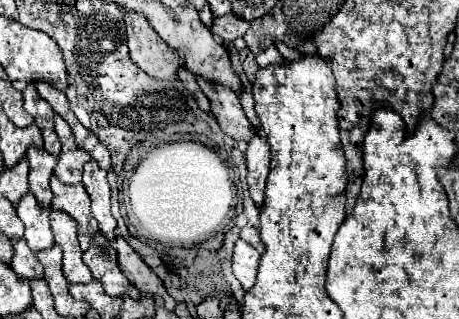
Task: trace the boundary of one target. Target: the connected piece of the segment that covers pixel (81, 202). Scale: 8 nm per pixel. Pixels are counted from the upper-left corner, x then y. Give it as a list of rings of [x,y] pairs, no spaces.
[[[55,175],[51,177],[51,191],[53,191],[53,199],[51,199],[51,209],[59,209],[69,213],[75,221],[77,221],[77,237],[79,237],[79,247],[81,251],[87,251],[91,237],[99,231],[97,229],[97,221],[91,215],[91,205],[89,205],[89,195],[83,187],[83,183],[79,185],[65,185],[61,183]]]

